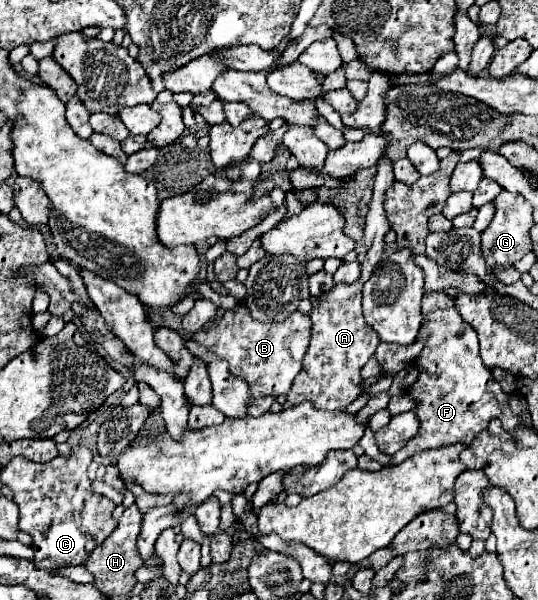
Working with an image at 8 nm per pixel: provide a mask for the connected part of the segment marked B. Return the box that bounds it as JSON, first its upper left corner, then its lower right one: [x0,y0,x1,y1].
[194,306,310,398]

